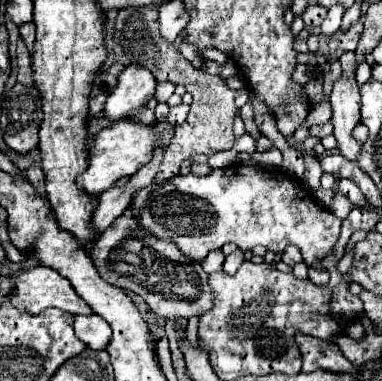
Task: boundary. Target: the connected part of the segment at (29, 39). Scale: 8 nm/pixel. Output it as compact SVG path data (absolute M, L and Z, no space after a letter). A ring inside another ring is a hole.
M32 21L20 25L20 35L22 35L22 39L24 39L24 43L26 43L30 53L32 53L32 47L34 47L34 31L36 31L36 27L34 27Z

